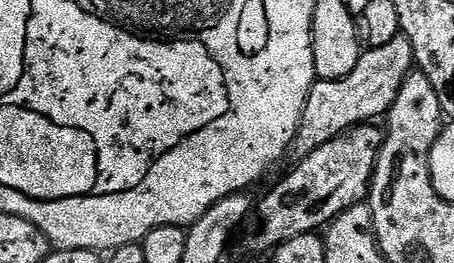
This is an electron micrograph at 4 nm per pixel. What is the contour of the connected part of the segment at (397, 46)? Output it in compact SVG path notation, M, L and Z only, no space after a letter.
M399 36L388 40L388 44L383 46L369 47L362 57L358 59L356 68L352 68L352 72L348 72L348 76L344 76L340 80L328 80L327 82L315 81L311 85L310 95L302 113L300 128L298 133L294 135L292 143L293 153L298 153L297 157L299 159L306 158L312 152L316 152L316 148L320 148L320 144L328 144L328 140L340 136L345 130L349 130L350 127L373 123L378 120L374 118L380 117L381 114L382 117L389 115L400 88L406 83L415 66L412 44L405 36Z

